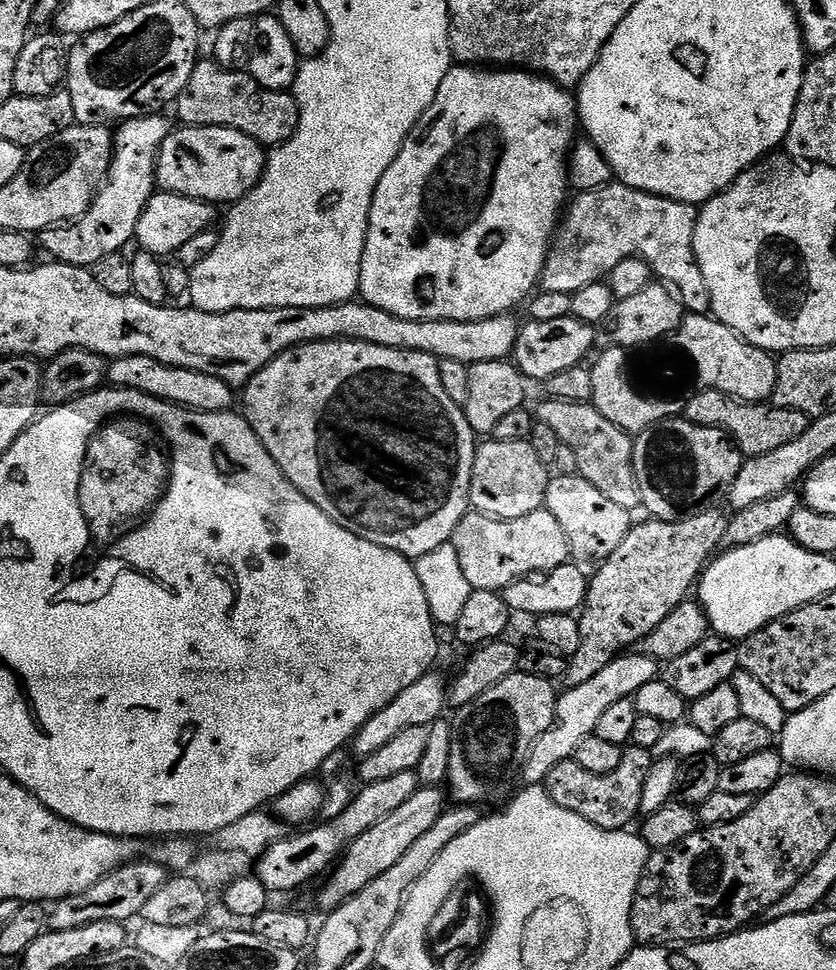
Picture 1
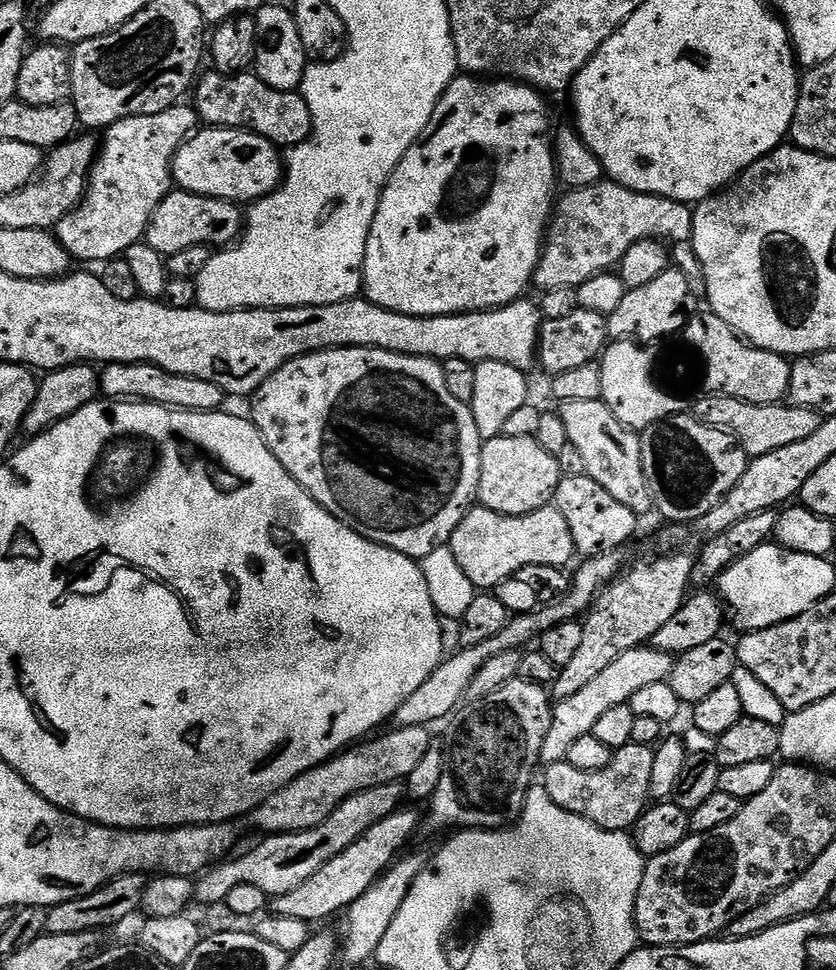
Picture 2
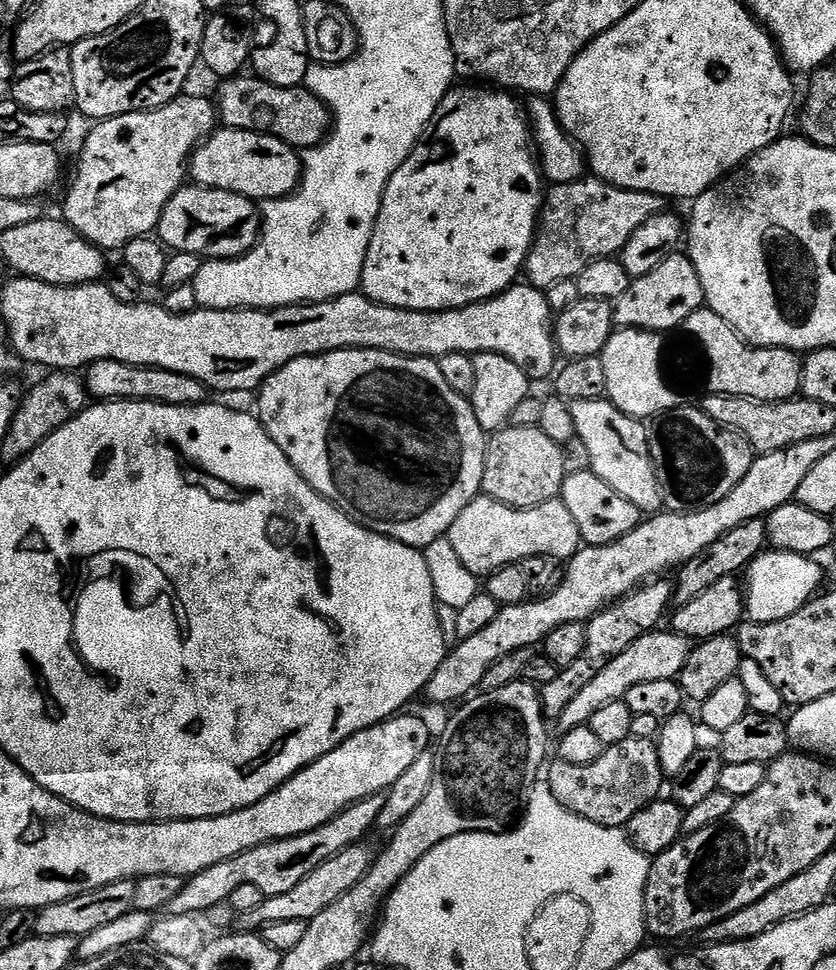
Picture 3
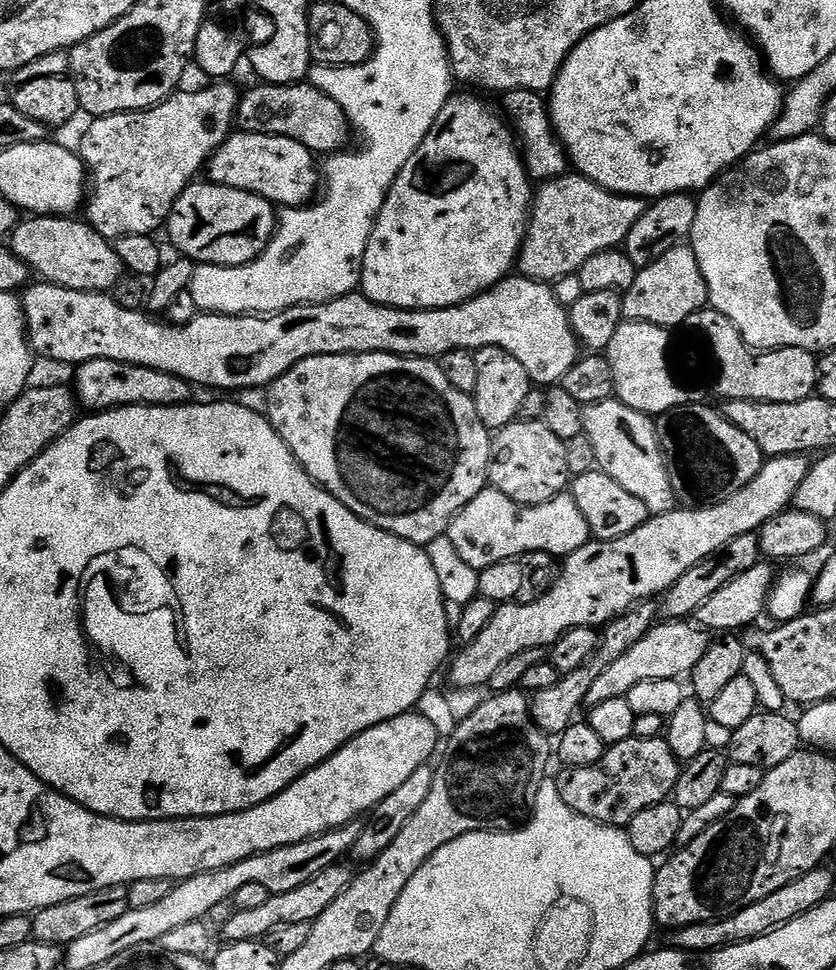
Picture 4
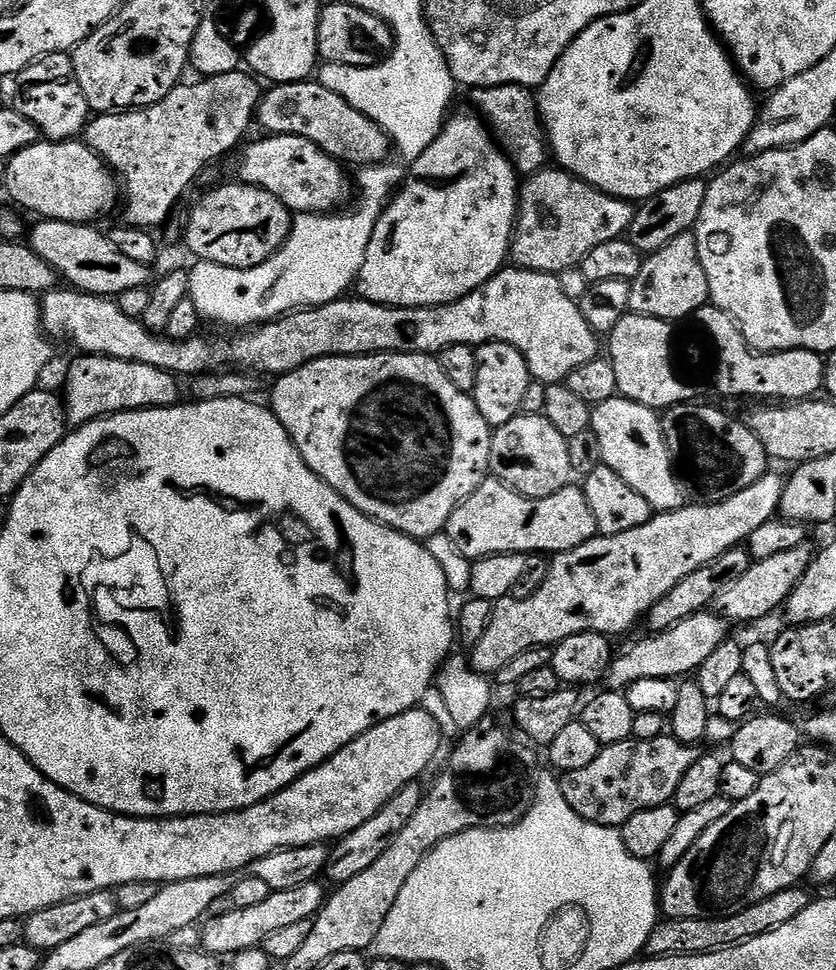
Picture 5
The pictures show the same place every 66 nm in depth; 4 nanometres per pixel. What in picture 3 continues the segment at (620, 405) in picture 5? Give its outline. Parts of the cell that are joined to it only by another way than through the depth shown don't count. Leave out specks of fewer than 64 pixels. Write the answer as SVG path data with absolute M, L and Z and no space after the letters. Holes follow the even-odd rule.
M605 398L594 402L571 404L576 427L576 439L586 445L590 453L590 470L602 478L622 498L634 502L642 514L656 514L664 508L664 495L658 486L658 474L650 458L648 429L643 419L627 416L612 401Z

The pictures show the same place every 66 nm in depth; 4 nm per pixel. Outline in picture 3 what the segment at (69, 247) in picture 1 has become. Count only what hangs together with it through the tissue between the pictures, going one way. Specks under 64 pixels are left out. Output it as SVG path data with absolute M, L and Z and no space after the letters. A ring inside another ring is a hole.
M181 94L153 112L131 112L91 125L80 152L80 165L76 168L72 189L64 200L62 219L95 248L111 254L115 248L116 251L123 249L134 238L152 236L159 229L166 202L170 202L179 188L185 187L192 153L218 128L215 103L209 97L207 100L204 96L188 95Z

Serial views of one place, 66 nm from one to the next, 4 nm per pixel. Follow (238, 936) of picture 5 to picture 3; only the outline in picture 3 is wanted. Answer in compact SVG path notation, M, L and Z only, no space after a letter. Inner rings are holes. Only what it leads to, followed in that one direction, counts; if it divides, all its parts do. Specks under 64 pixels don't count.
M368 842L350 846L342 854L330 858L330 862L322 862L322 866L318 866L318 870L314 870L314 874L302 878L302 882L298 882L298 886L294 886L294 890L286 890L286 894L281 896L269 896L264 899L262 906L258 906L258 910L243 913L238 920L239 927L244 927L241 928L244 930L262 930L267 924L274 922L310 921L318 918L318 914L322 914L322 910L326 910L326 906L338 902L338 898L342 898L344 894L354 890L354 886L358 886L358 882L362 882L362 878L370 870L373 859L374 849L372 850Z

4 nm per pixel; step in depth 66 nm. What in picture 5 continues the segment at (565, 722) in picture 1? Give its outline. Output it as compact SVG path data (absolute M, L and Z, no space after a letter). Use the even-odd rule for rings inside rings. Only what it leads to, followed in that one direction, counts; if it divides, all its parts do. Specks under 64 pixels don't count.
M705 610L678 622L678 626L670 630L645 635L645 640L638 641L629 652L624 652L621 656L619 653L613 659L606 677L607 687L614 692L623 692L642 678L676 680L684 678L680 676L686 675L687 672L688 675L695 674L702 662L706 662L706 658L710 658L710 654L718 646L722 646L724 640L729 639L728 628L730 629L729 621L723 616L715 611Z

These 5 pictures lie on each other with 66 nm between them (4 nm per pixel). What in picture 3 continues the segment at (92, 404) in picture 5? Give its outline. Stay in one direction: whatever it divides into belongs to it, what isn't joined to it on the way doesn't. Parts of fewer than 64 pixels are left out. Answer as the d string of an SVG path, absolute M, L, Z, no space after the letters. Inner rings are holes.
M96 360L87 365L86 387L93 401L105 400L153 400L156 404L169 404L187 408L209 399L209 389L189 376L167 372L161 368L139 368L137 364L123 364L117 360Z

